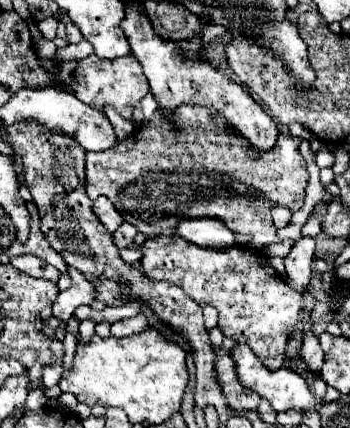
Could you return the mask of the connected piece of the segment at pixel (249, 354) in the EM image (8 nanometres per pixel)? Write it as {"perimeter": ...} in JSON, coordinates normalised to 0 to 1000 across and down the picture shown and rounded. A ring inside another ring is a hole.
{"perimeter":[[[674,804],[663,818],[657,818],[657,832],[669,841],[669,855],[674,855],[674,879],[680,879],[680,893],[697,902],[697,907],[714,907],[720,916],[743,921],[749,930],[760,930],[777,953],[789,963],[811,963],[811,958],[863,958],[863,963],[880,963],[880,958],[903,958],[903,925],[886,916],[874,888],[829,864],[829,860],[800,860],[800,864],[766,864],[749,855],[743,836],[703,808],[703,804]]]}

